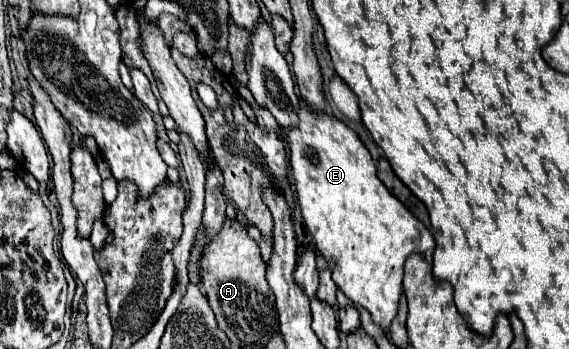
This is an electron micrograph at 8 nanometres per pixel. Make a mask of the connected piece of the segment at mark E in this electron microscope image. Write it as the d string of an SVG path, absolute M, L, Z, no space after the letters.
M300 103L300 123L286 133L286 143L290 149L290 171L302 217L318 251L330 263L334 283L346 293L348 299L370 311L372 321L380 325L382 331L388 331L398 313L404 263L412 253L420 253L430 261L430 253L426 251L436 249L432 233L384 187L384 183L376 177L376 165L370 157L370 151L364 147L358 135L336 117L324 113L314 115L310 109L306 109L306 103Z

